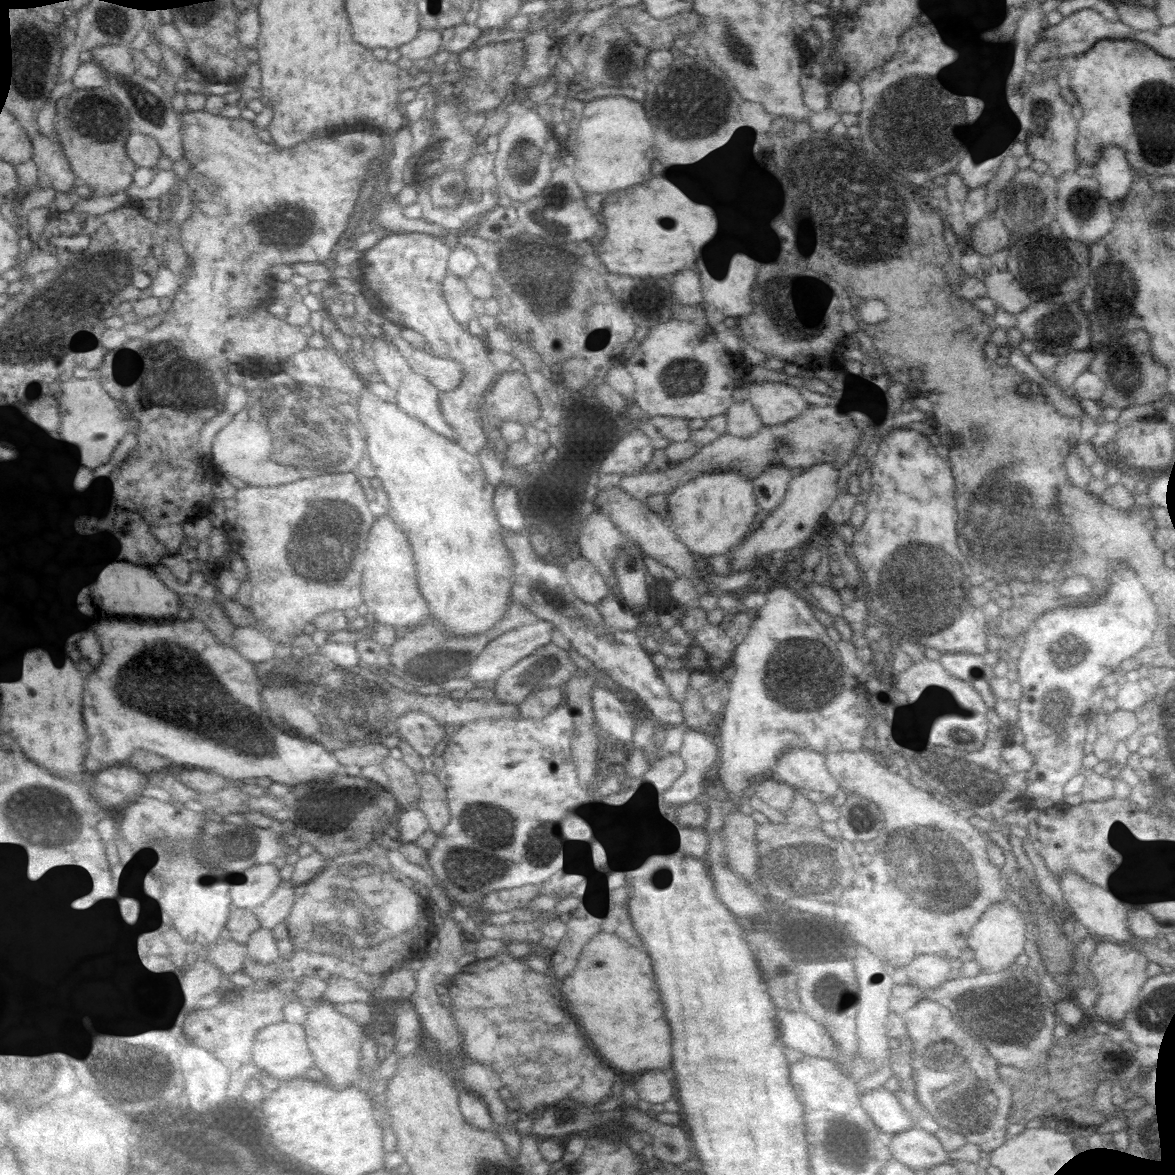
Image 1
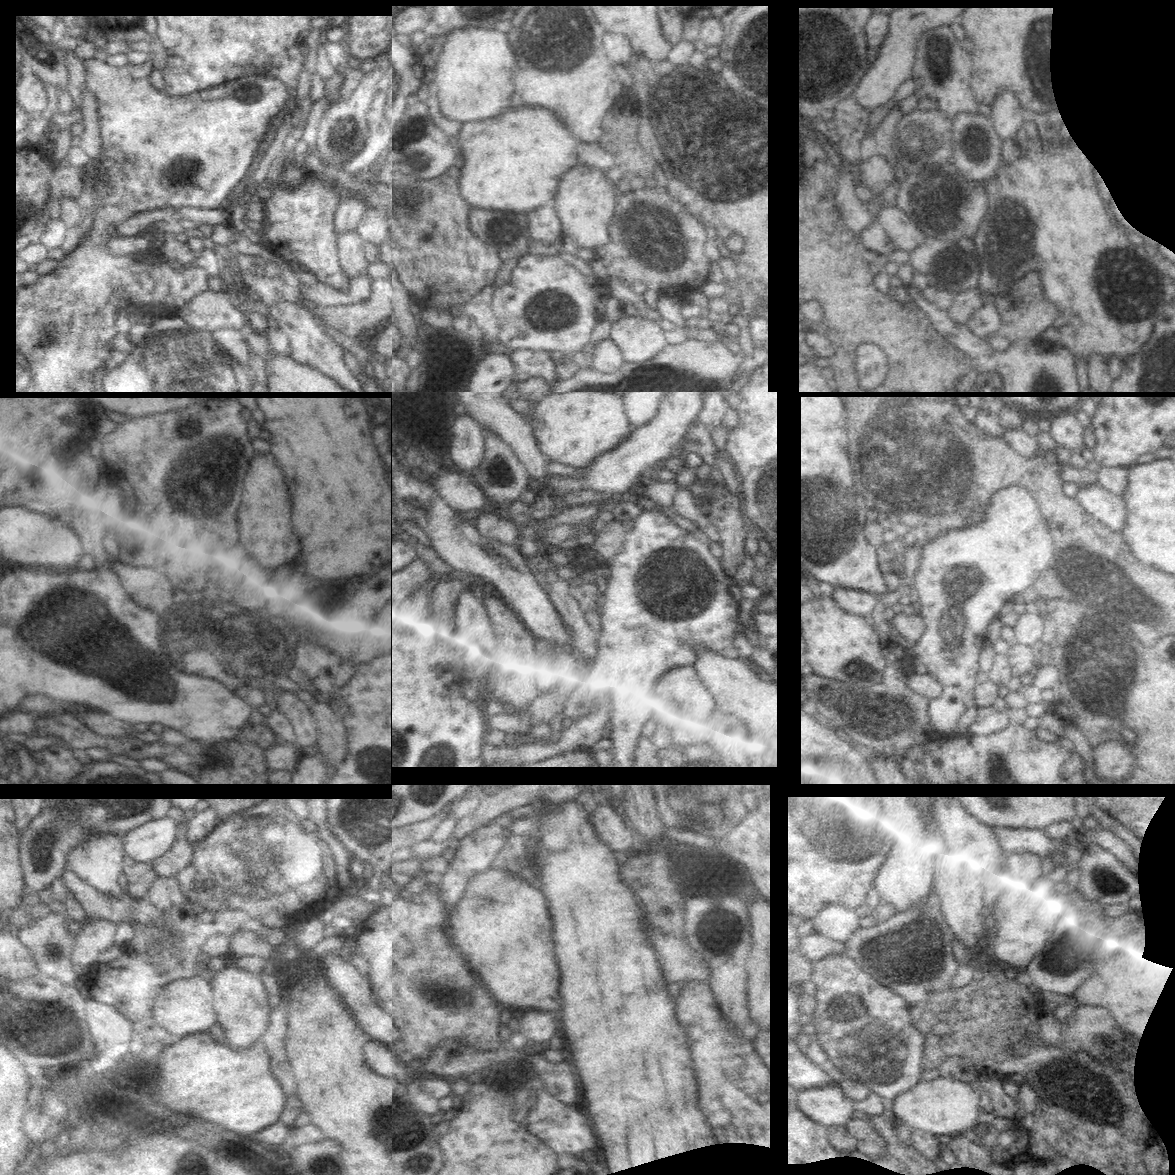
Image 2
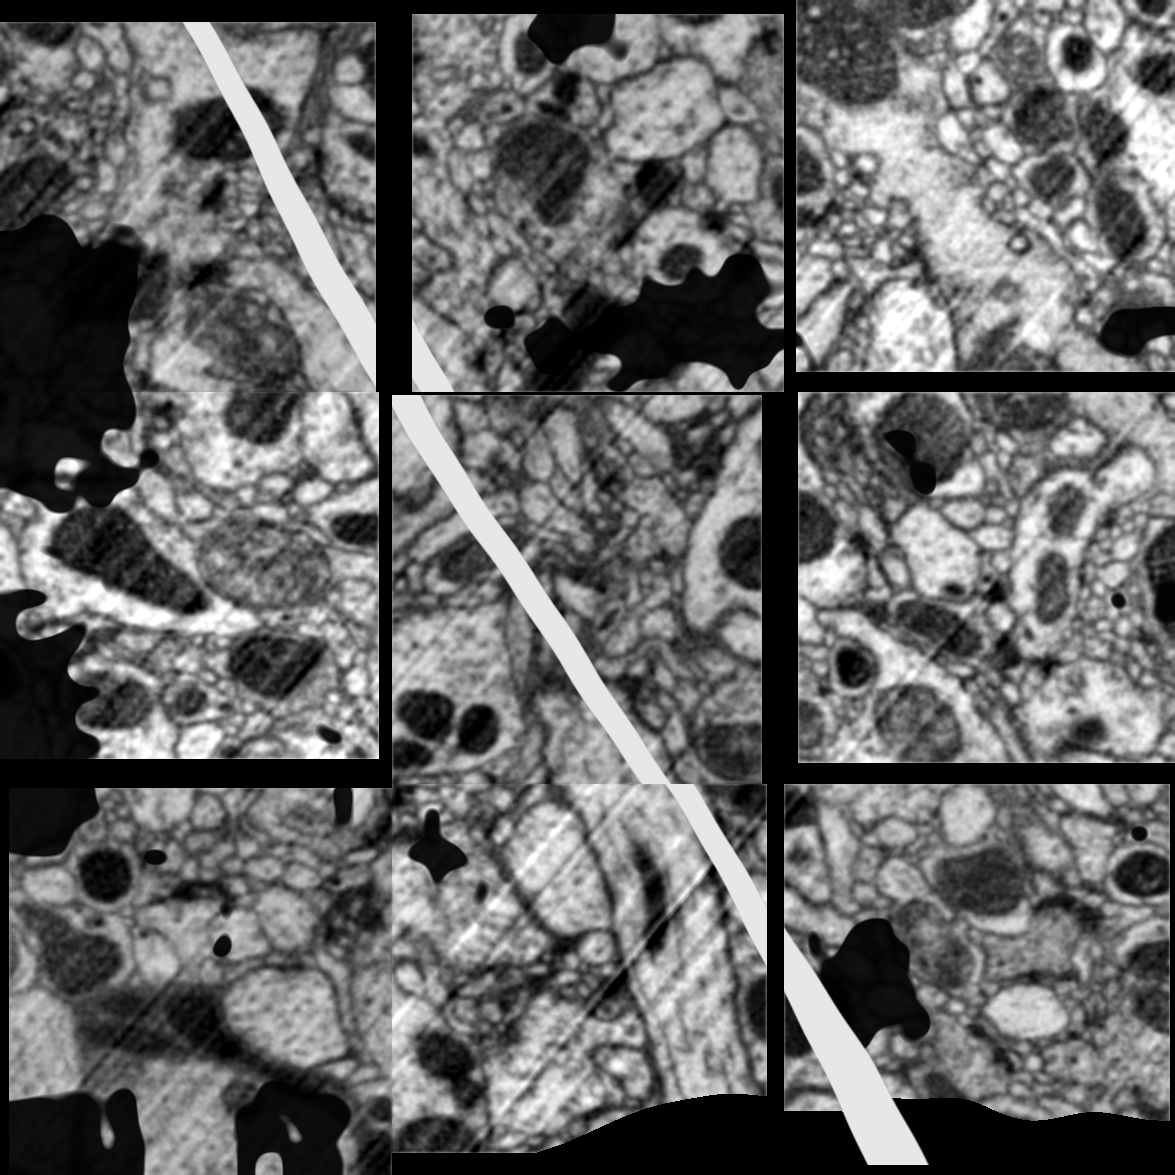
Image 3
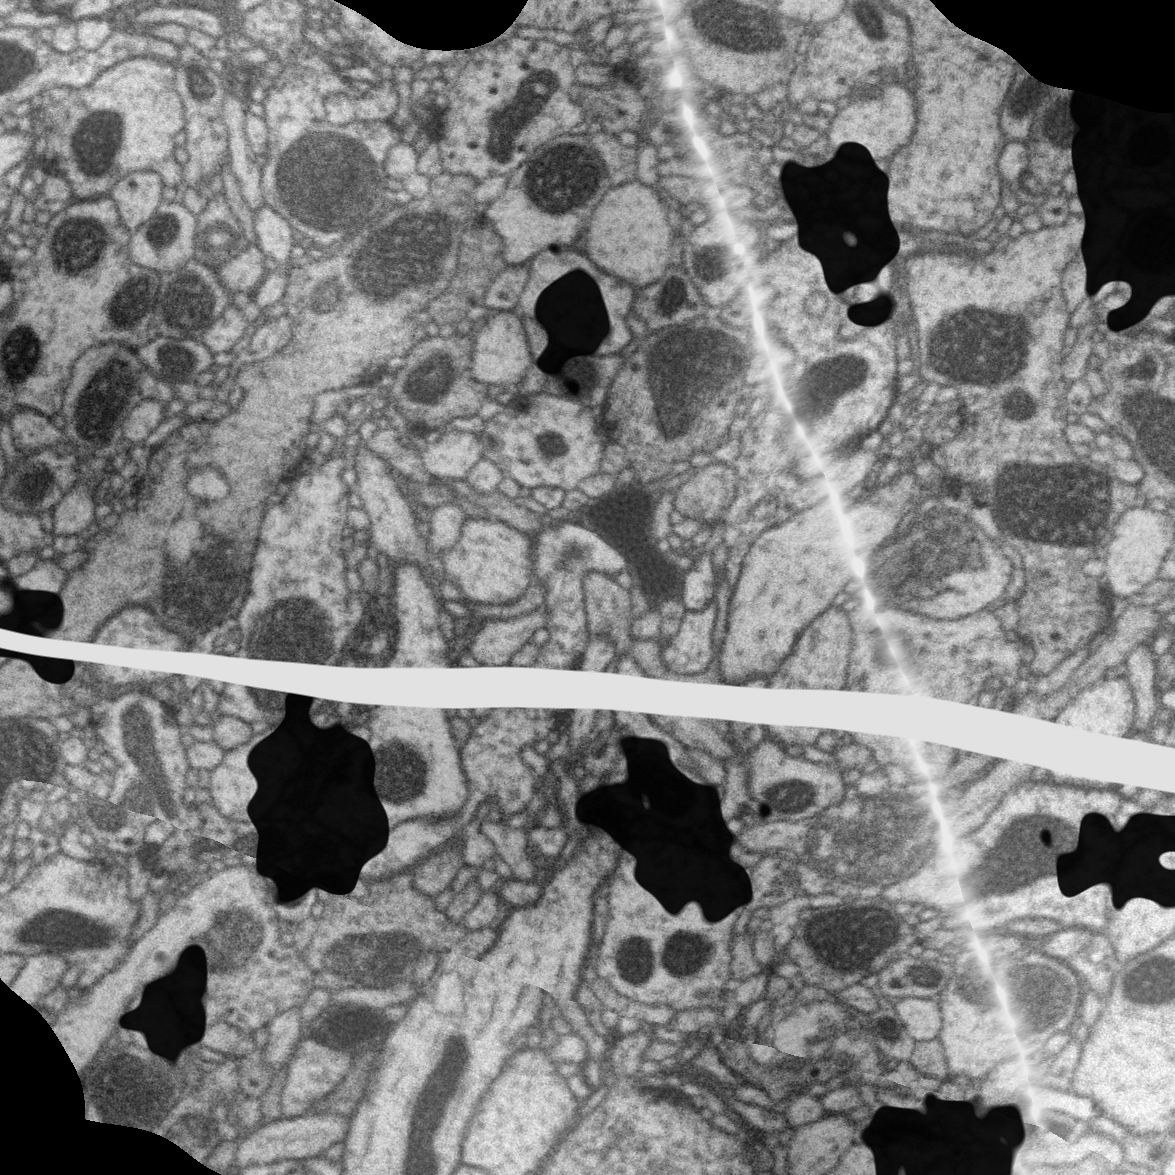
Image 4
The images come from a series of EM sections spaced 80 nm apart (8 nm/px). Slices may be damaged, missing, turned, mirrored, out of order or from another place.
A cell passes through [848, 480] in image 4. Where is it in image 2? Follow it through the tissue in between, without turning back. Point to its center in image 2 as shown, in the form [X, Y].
[309, 344]

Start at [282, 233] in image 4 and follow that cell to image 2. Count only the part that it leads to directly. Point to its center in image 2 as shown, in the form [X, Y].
[895, 63]

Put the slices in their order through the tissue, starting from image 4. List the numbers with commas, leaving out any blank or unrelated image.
4, 3, 1, 2

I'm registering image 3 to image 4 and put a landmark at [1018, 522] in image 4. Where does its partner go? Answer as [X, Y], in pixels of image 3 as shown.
[150, 300]

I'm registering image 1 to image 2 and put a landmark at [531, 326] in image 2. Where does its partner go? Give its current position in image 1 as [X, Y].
[669, 395]

